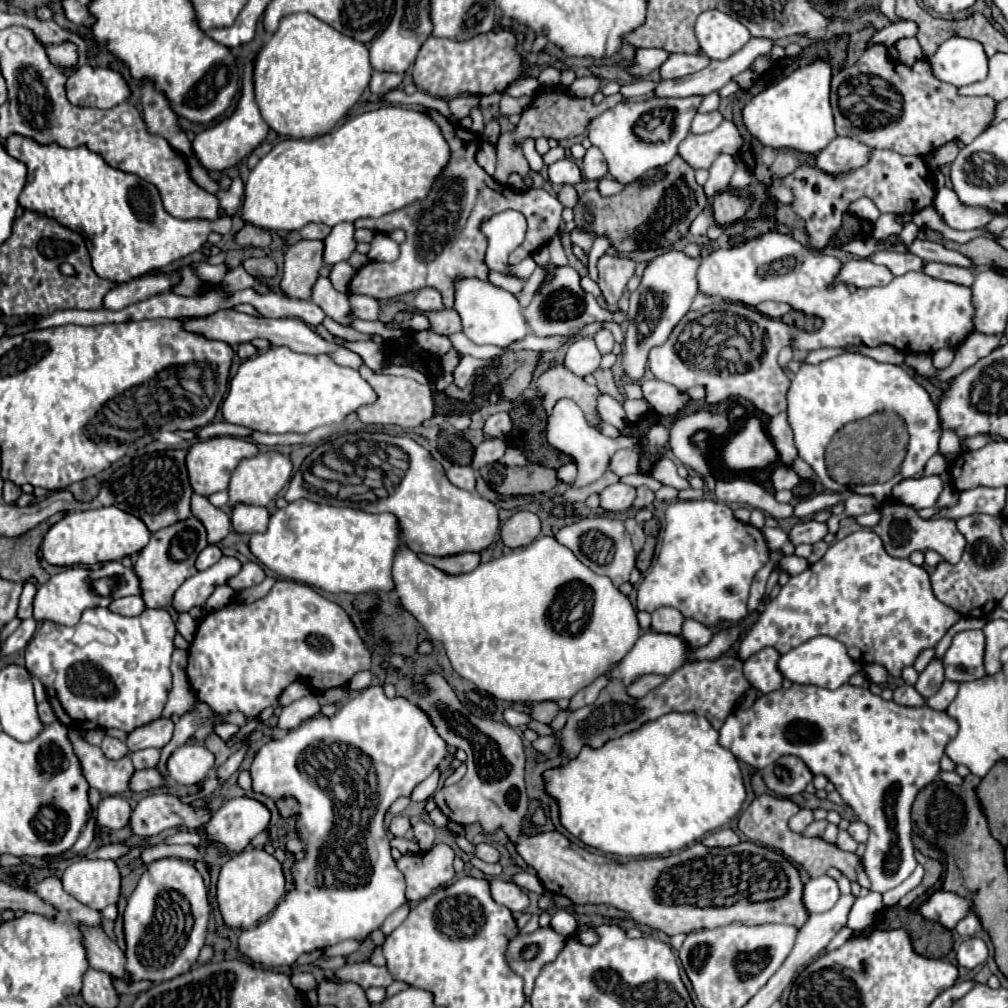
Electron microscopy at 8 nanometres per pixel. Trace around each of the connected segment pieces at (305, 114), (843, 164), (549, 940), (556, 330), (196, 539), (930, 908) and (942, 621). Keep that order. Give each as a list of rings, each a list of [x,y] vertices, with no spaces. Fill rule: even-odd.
[[[290,14],[280,20],[278,30],[254,58],[256,104],[262,112],[264,122],[274,132],[292,138],[316,138],[328,134],[360,100],[362,92],[368,88],[370,74],[372,66],[368,60],[368,48],[362,42],[340,34],[312,14]]]
[[[838,136],[816,156],[816,164],[820,170],[826,170],[828,174],[848,174],[850,170],[864,166],[868,156],[870,148],[866,144],[854,142],[854,138]]]
[[[538,928],[532,934],[518,934],[508,946],[510,968],[524,978],[524,994],[532,994],[534,980],[538,978],[542,966],[554,962],[566,946],[566,936],[554,932],[552,928]]]
[[[560,266],[556,268],[556,274],[552,282],[542,284],[540,292],[534,296],[530,306],[524,310],[526,322],[532,328],[536,336],[574,336],[578,334],[584,326],[594,324],[594,322],[616,322],[624,324],[626,322],[626,312],[622,310],[608,310],[596,304],[592,294],[586,294],[580,288],[580,274],[572,266]]]
[[[194,516],[154,532],[150,536],[150,542],[140,550],[138,560],[134,564],[134,572],[138,574],[138,580],[140,580],[140,594],[144,604],[148,608],[166,608],[172,602],[172,596],[178,590],[178,586],[186,578],[196,574],[196,568],[194,568],[196,556],[206,546],[208,546],[206,530]]]
[[[934,890],[920,906],[918,906],[918,914],[924,920],[932,920],[932,922],[940,922],[944,928],[954,928],[956,922],[960,918],[964,918],[970,912],[970,900],[954,894],[954,892],[946,892],[946,890]]]
[[[862,530],[834,542],[822,560],[812,564],[806,572],[792,576],[788,584],[782,586],[780,594],[768,602],[764,614],[740,642],[738,656],[746,660],[766,646],[772,646],[782,652],[784,644],[786,652],[790,652],[802,642],[826,634],[844,642],[848,654],[856,662],[876,662],[882,664],[892,676],[900,676],[900,670],[904,666],[910,666],[920,654],[920,650],[936,646],[938,640],[946,634],[946,630],[954,622],[958,622],[958,618],[960,614],[956,610],[950,610],[950,606],[936,600],[936,596],[932,594],[928,572],[922,566],[912,564],[908,558],[900,560],[888,556],[880,536],[872,530]]]

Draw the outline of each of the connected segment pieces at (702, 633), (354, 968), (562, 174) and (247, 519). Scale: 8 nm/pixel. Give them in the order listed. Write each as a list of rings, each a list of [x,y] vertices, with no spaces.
[[[685,619],[682,627],[682,638],[690,642],[690,646],[702,646],[702,642],[710,642],[712,630],[696,620]]]
[[[346,962],[336,976],[342,982],[356,982],[358,986],[362,986],[364,990],[370,986],[382,986],[386,988],[394,982],[394,978],[390,978],[390,972],[386,966],[374,966],[370,962]]]
[[[562,158],[562,160],[556,160],[554,164],[550,164],[548,176],[550,176],[552,184],[578,184],[582,180],[580,168],[568,158]]]
[[[238,502],[232,508],[232,526],[240,534],[252,534],[252,532],[264,532],[268,528],[268,510],[264,506],[254,506],[254,504],[244,504]]]

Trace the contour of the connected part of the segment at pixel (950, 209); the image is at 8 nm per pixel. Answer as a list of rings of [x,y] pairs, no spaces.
[[[940,188],[936,192],[934,204],[938,208],[938,212],[944,216],[946,224],[954,230],[974,230],[974,228],[982,228],[984,224],[988,224],[996,214],[984,208],[968,208],[964,206],[958,196],[954,194],[954,190],[950,188]]]

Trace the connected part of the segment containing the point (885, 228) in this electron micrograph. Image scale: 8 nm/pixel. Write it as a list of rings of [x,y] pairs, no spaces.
[[[882,214],[874,224],[874,238],[886,238],[890,234],[900,234],[902,224],[896,222],[896,214]]]

